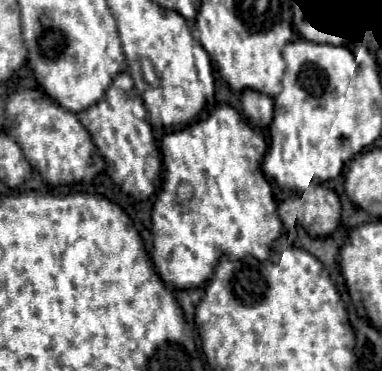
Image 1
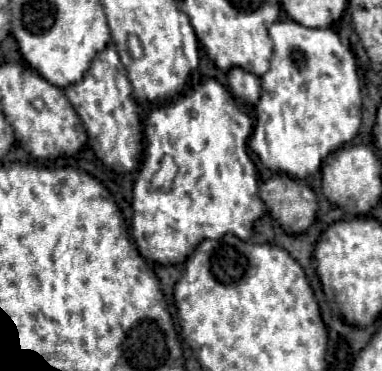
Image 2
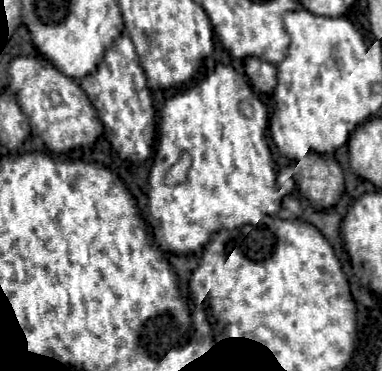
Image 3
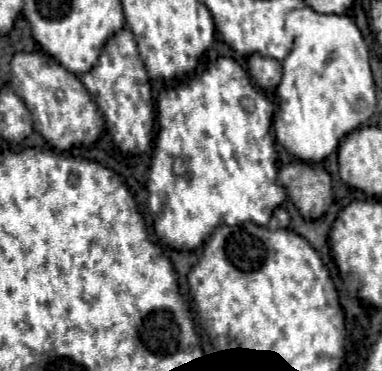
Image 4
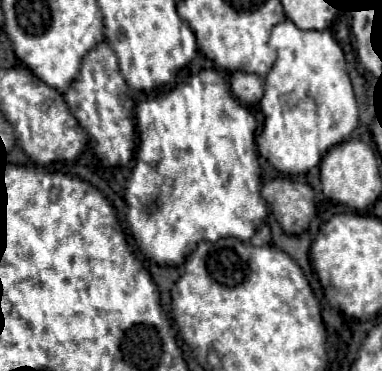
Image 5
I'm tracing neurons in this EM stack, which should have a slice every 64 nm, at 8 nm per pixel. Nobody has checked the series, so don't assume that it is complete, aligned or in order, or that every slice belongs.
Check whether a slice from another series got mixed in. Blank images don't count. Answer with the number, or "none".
none

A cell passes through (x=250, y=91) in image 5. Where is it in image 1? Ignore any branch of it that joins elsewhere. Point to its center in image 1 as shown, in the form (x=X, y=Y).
(x=259, y=109)

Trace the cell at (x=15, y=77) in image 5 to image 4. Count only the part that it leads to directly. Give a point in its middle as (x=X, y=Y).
(x=63, y=113)

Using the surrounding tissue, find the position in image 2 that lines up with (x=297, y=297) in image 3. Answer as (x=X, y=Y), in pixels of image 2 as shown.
(x=268, y=321)

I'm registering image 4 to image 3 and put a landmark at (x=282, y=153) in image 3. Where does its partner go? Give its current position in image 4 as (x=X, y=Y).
(x=284, y=149)

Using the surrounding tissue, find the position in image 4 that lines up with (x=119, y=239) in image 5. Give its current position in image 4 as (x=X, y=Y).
(x=137, y=224)

